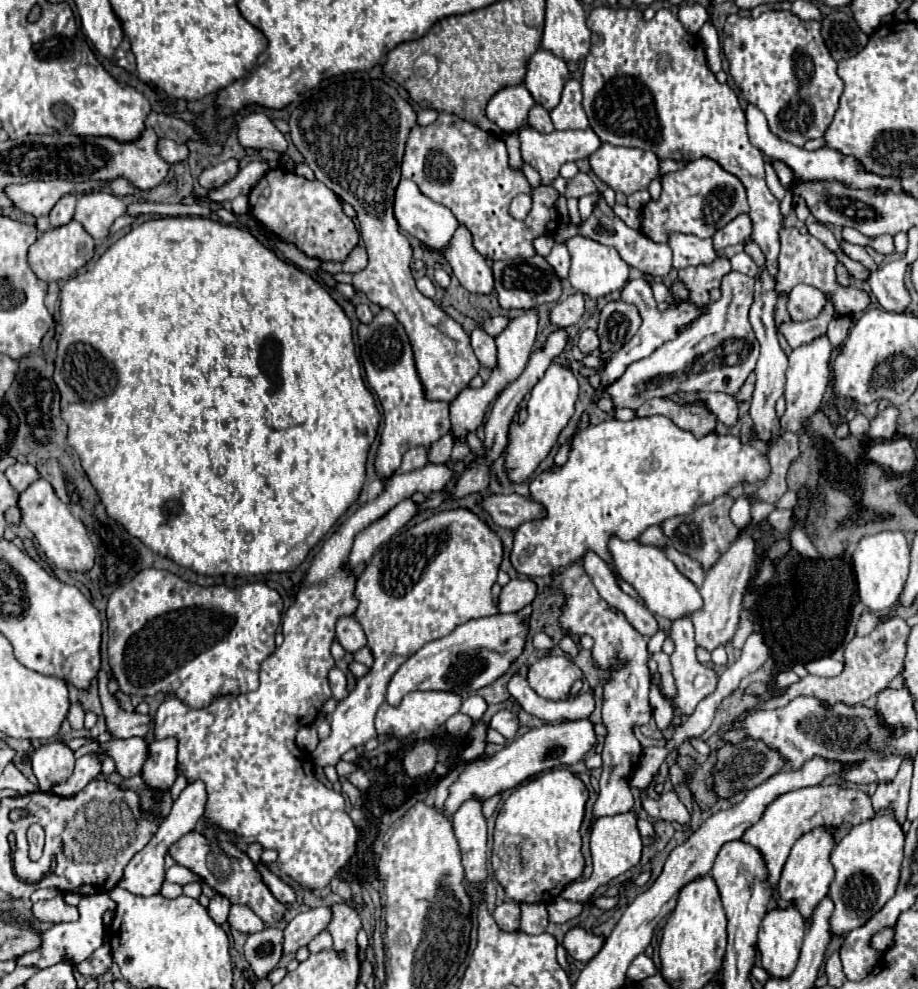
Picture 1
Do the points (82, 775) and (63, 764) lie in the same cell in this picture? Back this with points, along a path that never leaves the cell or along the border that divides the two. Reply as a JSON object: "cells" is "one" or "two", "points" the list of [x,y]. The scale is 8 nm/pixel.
{"cells":"two","points":[[51,792],[52,788],[55,785],[65,783],[65,781],[67,781],[67,779],[71,777],[74,771],[74,764],[76,758]]}

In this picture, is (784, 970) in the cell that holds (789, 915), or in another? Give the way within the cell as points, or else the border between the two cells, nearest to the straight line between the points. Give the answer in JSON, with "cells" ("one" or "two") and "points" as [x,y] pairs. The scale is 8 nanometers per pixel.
{"cells":"one","points":[[785,970]]}

